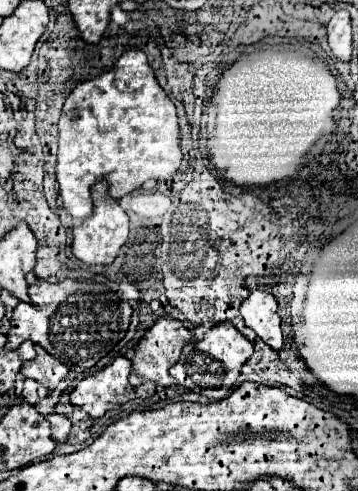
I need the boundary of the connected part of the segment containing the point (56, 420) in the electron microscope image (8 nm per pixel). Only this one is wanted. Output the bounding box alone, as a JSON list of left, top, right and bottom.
[46,414,70,442]

